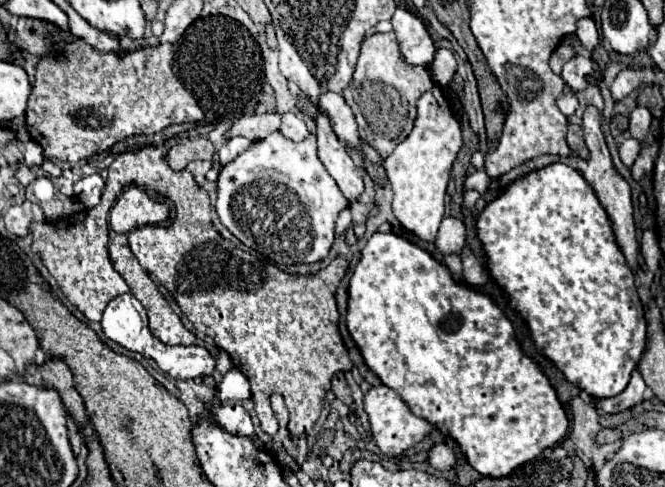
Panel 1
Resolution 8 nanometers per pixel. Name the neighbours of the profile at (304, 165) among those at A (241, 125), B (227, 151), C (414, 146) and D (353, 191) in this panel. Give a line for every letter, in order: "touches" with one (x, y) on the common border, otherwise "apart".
A: touches (266, 136)
B: touches (238, 154)
C: apart
D: touches (328, 172)

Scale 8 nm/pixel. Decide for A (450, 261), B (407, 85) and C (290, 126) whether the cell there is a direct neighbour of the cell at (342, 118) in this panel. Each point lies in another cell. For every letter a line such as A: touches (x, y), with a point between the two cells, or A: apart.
A: apart
B: touches (353, 116)
C: apart

